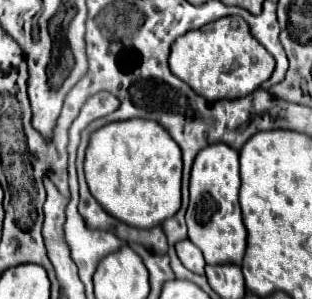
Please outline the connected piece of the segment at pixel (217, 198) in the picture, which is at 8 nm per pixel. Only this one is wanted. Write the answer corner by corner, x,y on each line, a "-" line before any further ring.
205,146
193,162
189,180
189,208
187,226
189,240
203,252
207,264
241,264
247,244
247,230
243,226
239,208
239,152
231,146

